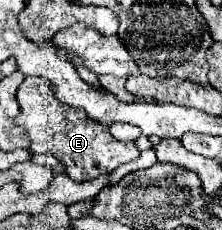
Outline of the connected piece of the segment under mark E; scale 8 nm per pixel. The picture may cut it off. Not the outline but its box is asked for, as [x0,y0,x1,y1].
[16,75,140,181]

